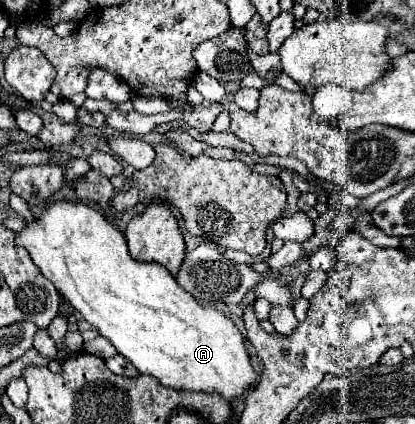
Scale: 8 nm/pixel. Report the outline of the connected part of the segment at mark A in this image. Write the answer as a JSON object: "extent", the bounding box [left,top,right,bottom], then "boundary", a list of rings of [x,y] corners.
{"extent":[16,199,256,401],"boundary":[[[60,199],[48,205],[34,223],[24,223],[22,231],[16,231],[16,245],[30,253],[42,275],[50,279],[70,305],[80,311],[82,317],[94,325],[100,335],[106,337],[142,375],[152,375],[172,389],[218,393],[226,401],[234,401],[254,385],[256,371],[250,365],[244,337],[232,319],[216,309],[202,307],[190,293],[176,287],[176,279],[160,263],[132,259],[122,231],[114,223],[106,221],[94,207],[80,201]]]}

